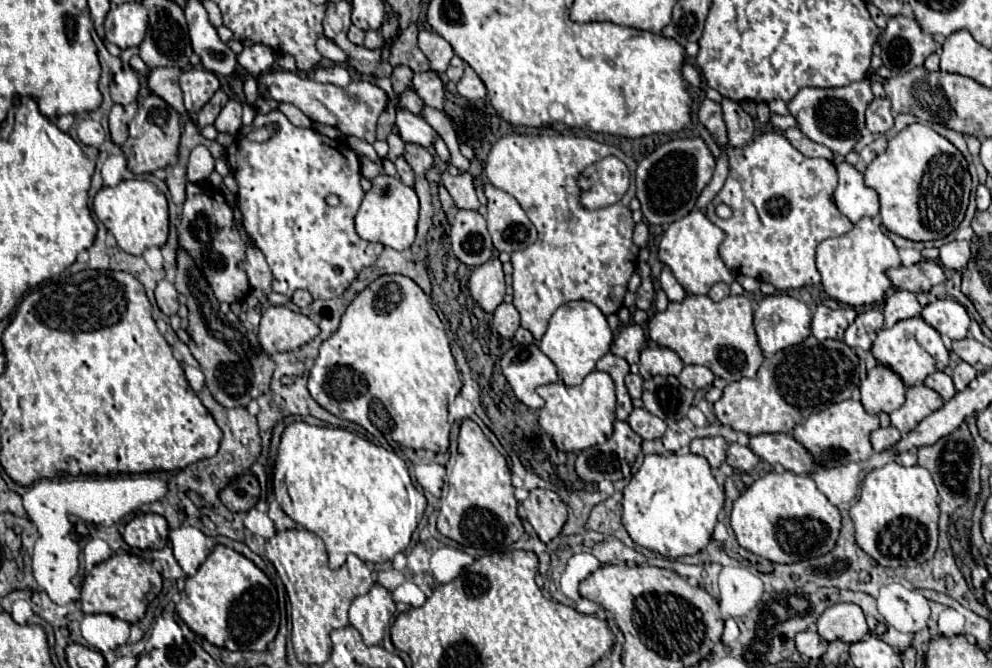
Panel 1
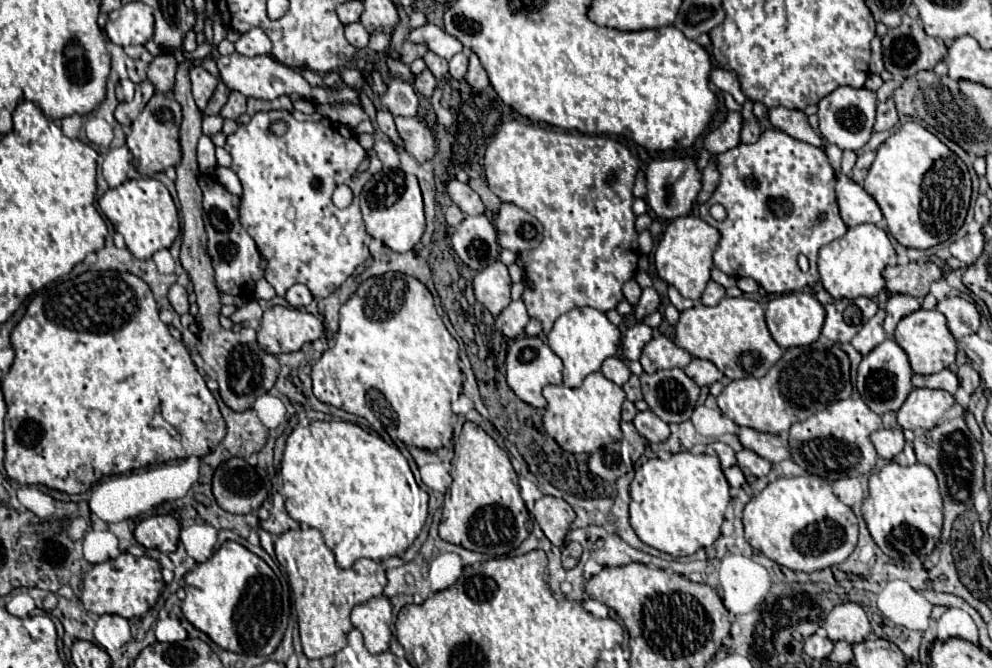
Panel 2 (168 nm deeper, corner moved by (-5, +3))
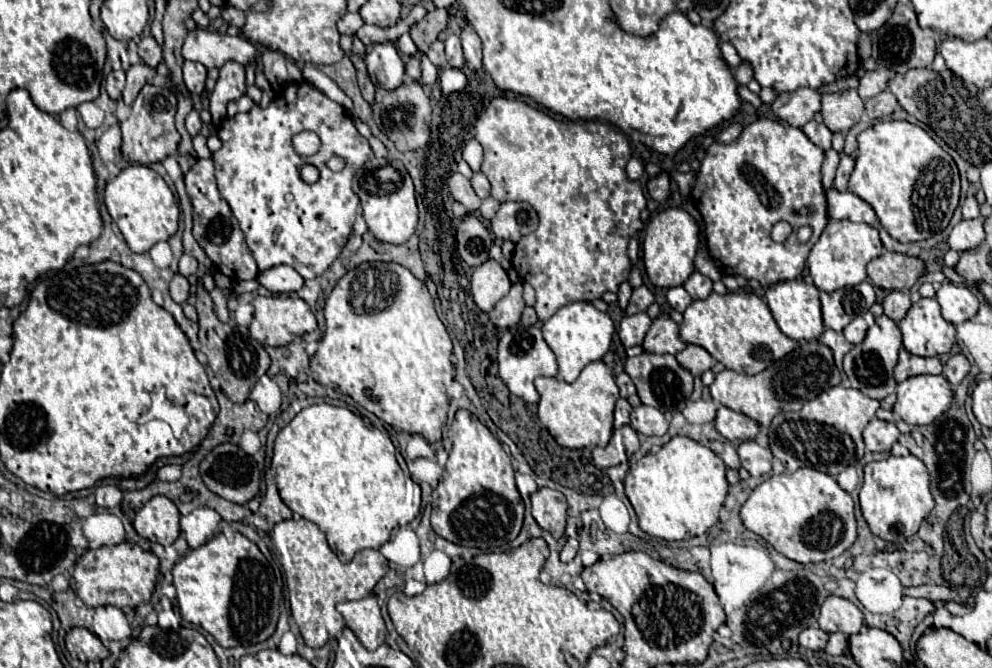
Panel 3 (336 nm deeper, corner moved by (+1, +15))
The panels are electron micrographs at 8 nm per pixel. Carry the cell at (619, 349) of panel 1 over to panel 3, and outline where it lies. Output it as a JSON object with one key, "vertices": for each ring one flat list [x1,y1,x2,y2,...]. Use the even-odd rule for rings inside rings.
{"vertices":[[636,313,632,317,624,315,624,319,620,323,620,331,618,331,624,347,642,345,642,339,644,339,650,323,652,323,652,319,648,317,648,313]]}

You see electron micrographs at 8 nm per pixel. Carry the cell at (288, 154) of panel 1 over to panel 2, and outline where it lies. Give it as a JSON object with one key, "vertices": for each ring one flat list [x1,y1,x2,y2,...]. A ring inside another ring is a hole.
{"vertices":[[268,111,268,113,256,113,250,123,240,125,236,133,228,135,224,149,232,155,232,169,240,177,242,183,242,197,240,197,240,223,248,231,248,235,256,241,256,247,260,255,266,259,264,277,266,281,276,289,280,297,284,297,286,289,290,285,302,283,306,285,314,297,326,297,334,293,350,275,352,271,368,259,366,245,370,243,370,235,364,229,364,221,358,207,358,195,362,191,362,185,382,169,380,159,366,151,356,137,342,131,342,125,334,125,330,119,322,117,322,121,296,121,288,111],[276,119,288,123,284,135,274,135,270,131,270,123],[370,159,370,167,364,173,358,173,354,177,358,165],[320,177,322,189,312,189,312,179],[336,185,348,185,354,191,354,201,346,209,338,209,332,203,332,191]]}

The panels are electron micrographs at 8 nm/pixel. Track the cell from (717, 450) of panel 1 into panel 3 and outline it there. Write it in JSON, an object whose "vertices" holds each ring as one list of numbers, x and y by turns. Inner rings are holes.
{"vertices":[[710,441,708,447,732,469,740,469,740,459,738,459,738,453,736,449,730,445,730,443,722,443,722,441]]}

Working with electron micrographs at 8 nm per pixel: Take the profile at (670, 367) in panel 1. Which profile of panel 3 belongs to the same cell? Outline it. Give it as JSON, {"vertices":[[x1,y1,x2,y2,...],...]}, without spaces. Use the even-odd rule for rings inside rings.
{"vertices":[[662,315,662,317,654,319,652,327,648,329,648,333,644,337,642,347,644,347,644,351,656,353,656,355,662,355,662,353,676,355,686,349,686,343,680,341,680,337,678,337,678,325,670,317]]}

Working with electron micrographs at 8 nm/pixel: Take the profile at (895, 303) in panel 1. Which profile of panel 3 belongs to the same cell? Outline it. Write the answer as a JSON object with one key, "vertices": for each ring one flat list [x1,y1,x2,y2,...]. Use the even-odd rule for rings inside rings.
{"vertices":[[890,291,890,293,886,293,886,297,884,297,884,301,882,301,882,307,884,307,884,313,892,319,892,321,900,321,904,315,906,315,906,311,908,311,908,307,910,307,910,295,906,293,906,291]]}

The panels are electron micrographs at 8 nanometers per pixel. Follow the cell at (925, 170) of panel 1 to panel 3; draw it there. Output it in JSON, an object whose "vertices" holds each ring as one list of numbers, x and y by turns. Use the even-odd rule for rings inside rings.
{"vertices":[[878,121,858,135,856,167,848,189,876,211,882,227,900,243,922,241,944,231,960,195,960,175,954,159,918,125,908,121]]}

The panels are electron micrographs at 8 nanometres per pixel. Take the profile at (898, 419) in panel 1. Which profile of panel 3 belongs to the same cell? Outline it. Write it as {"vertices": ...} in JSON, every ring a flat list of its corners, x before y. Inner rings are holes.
{"vertices":[[916,375,898,383,894,413,912,425,928,425,940,417,952,401,952,389,942,375]]}

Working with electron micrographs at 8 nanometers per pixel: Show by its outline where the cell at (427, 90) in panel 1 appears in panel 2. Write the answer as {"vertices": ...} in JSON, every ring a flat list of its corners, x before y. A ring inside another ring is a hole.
{"vertices":[[424,69,420,75,416,75,416,79,414,79,414,89,420,93,420,95,424,95,424,97,432,97,432,93,434,93,434,87,436,87,436,79,434,79,434,75,428,71,428,69]]}

